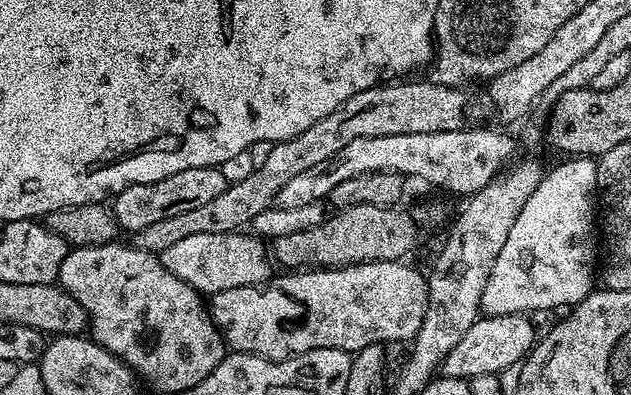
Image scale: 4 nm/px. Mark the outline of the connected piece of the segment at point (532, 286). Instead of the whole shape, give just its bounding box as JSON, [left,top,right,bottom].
[481,158,598,315]

